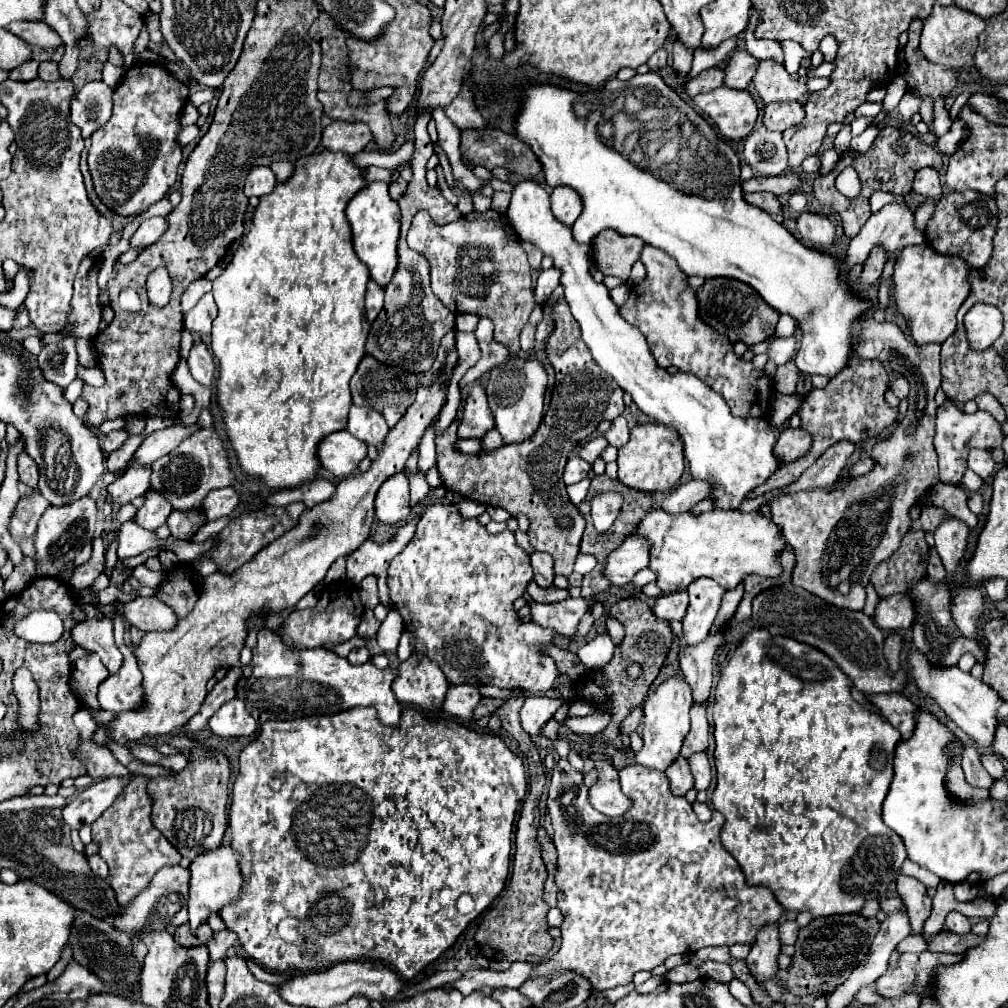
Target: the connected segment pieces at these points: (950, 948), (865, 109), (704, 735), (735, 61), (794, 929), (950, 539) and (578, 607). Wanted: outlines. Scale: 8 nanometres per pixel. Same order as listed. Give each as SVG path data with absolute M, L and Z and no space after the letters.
M940 931L928 941L928 951L938 953L964 953L970 947L976 947L984 941L984 937L968 933L968 935L956 935L952 931Z
M864 102L854 112L855 118L858 117L876 117L882 108L882 103Z
M694 703L690 711L690 731L684 739L682 757L704 751L708 747L708 721L706 721L706 703Z
M746 49L732 51L724 67L724 85L730 89L746 89L754 77L756 67L758 59L752 57Z
M784 921L778 931L780 931L780 943L782 945L794 945L796 943L796 937L798 937L798 925L796 921Z
M946 515L944 521L940 521L940 525L934 531L936 551L950 577L954 577L956 565L964 555L966 537L968 537L968 525L954 515Z
M584 597L578 599L564 599L560 603L550 603L550 605L540 605L530 601L530 615L532 621L538 625L556 631L558 635L572 635L578 627L578 621L582 615L590 609L590 601Z

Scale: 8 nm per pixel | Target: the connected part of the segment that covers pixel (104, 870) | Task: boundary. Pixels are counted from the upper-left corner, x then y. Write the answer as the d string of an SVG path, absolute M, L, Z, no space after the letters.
M100 855L88 857L88 863L90 863L90 867L92 867L92 871L94 871L96 875L100 875L102 879L108 877L108 865L106 865L106 861L104 861Z

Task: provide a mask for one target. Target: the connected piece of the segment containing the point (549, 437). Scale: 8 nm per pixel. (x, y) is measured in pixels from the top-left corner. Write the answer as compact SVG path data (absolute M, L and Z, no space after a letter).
M558 299L554 305L554 331L546 343L546 355L556 371L556 385L552 391L550 407L542 419L540 429L526 441L516 445L502 445L492 451L466 455L456 449L456 419L446 431L436 437L438 471L442 485L452 493L506 509L510 515L524 513L530 521L528 537L534 551L550 553L554 559L554 575L570 575L574 559L580 549L584 533L584 519L580 511L570 503L562 471L570 451L584 439L596 433L600 421L614 421L624 411L624 391L594 363L588 347L580 337L580 327L572 319L568 303Z

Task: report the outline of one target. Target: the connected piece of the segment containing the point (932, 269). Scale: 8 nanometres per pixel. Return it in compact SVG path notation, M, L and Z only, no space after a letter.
M928 243L908 245L896 255L894 301L914 343L944 343L956 331L956 313L968 297L968 265L960 257L940 255Z

